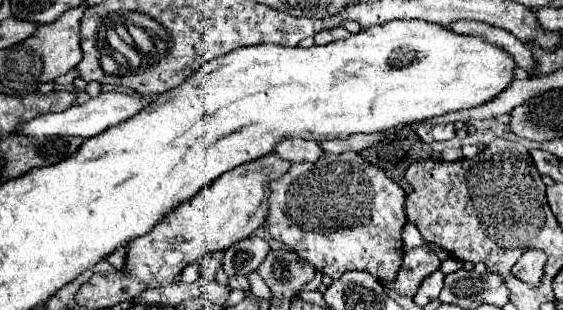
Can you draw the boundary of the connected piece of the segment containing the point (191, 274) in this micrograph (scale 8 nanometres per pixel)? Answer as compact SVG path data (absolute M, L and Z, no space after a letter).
M193 261L193 263L189 263L183 271L181 271L181 279L185 281L185 283L193 283L193 281L197 281L199 279L199 275L201 275L201 269L199 269L199 261Z

